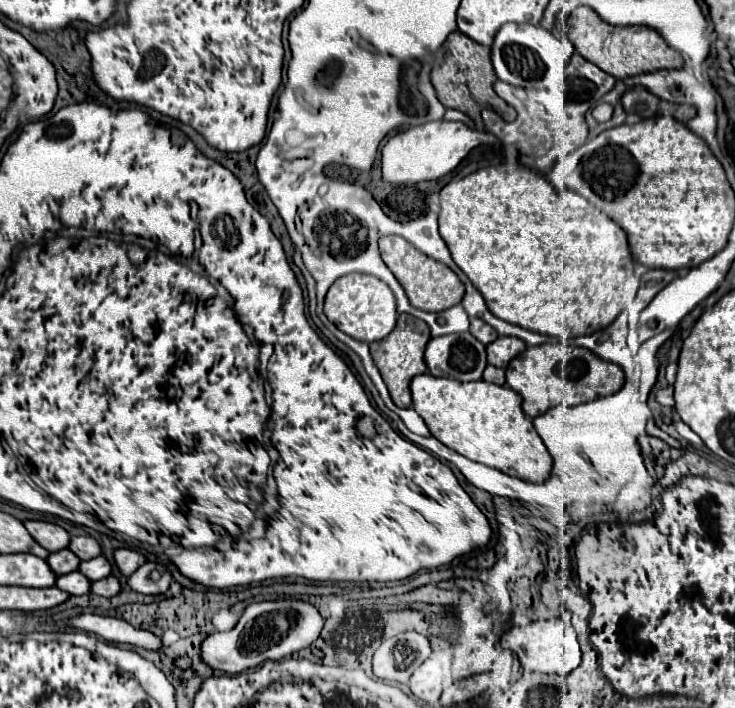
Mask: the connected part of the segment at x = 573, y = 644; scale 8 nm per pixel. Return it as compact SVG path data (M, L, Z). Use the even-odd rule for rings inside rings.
M551 618L551 620L539 620L539 622L531 622L523 628L515 626L509 632L503 634L501 638L501 646L515 652L521 666L525 670L533 670L533 672L545 672L545 674L559 674L559 676L567 676L571 674L571 670L575 670L581 662L581 650L579 650L579 642L575 636L573 626L569 624L567 618Z

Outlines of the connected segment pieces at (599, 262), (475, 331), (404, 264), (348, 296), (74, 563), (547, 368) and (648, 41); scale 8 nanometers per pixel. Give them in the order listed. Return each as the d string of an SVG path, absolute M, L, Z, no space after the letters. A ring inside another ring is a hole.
M500 163L489 168L481 168L473 174L469 174L461 179L453 179L443 186L441 194L441 238L445 240L445 244L451 250L451 256L455 260L455 264L467 274L467 278L473 282L473 286L483 294L489 310L511 324L517 324L521 328L539 332L539 334L549 334L549 336L559 336L559 338L569 338L575 336L579 332L599 332L603 328L607 328L607 324L611 324L619 312L635 300L637 290L639 290L639 278L633 272L633 256L629 252L629 242L627 236L623 232L623 228L619 228L611 218L607 218L607 214L603 214L601 210L597 210L595 206L591 206L585 198L581 198L579 194L565 194L561 196L557 192L557 188L539 172L519 166L519 164Z
M473 318L473 320L471 320L469 332L471 332L479 342L483 342L483 344L491 344L491 342L495 342L495 340L499 338L499 334L497 334L487 322L483 322L481 318Z
M385 236L385 238L379 240L379 250L381 250L383 262L395 274L395 278L403 286L409 302L415 308L425 310L425 312L441 312L441 310L447 310L447 308L461 302L461 298L465 294L465 286L457 278L457 274L449 266L445 266L445 264L425 256L423 252L419 252L405 238L401 238L401 236Z
M365 274L341 276L329 288L323 312L329 318L329 322L333 322L341 332L367 344L375 340L383 340L395 328L395 322L397 322L395 296L391 288L383 280L375 276L365 276Z
M59 550L59 552L53 552L49 554L47 558L47 564L51 566L51 570L55 574L69 574L69 572L75 572L79 568L79 558L75 554L71 554L71 550Z
M553 342L531 346L513 358L507 366L507 384L521 394L523 412L529 418L535 418L559 404L577 406L601 396L611 396L625 384L625 374L617 364L601 360L591 350L565 342Z
M579 6L571 12L567 20L567 38L573 42L575 50L605 70L607 74L623 80L629 76L645 74L645 72L655 72L655 70L679 70L683 66L683 58L677 50L669 48L665 40L651 28L647 26L611 26L595 14L595 10L587 6Z

